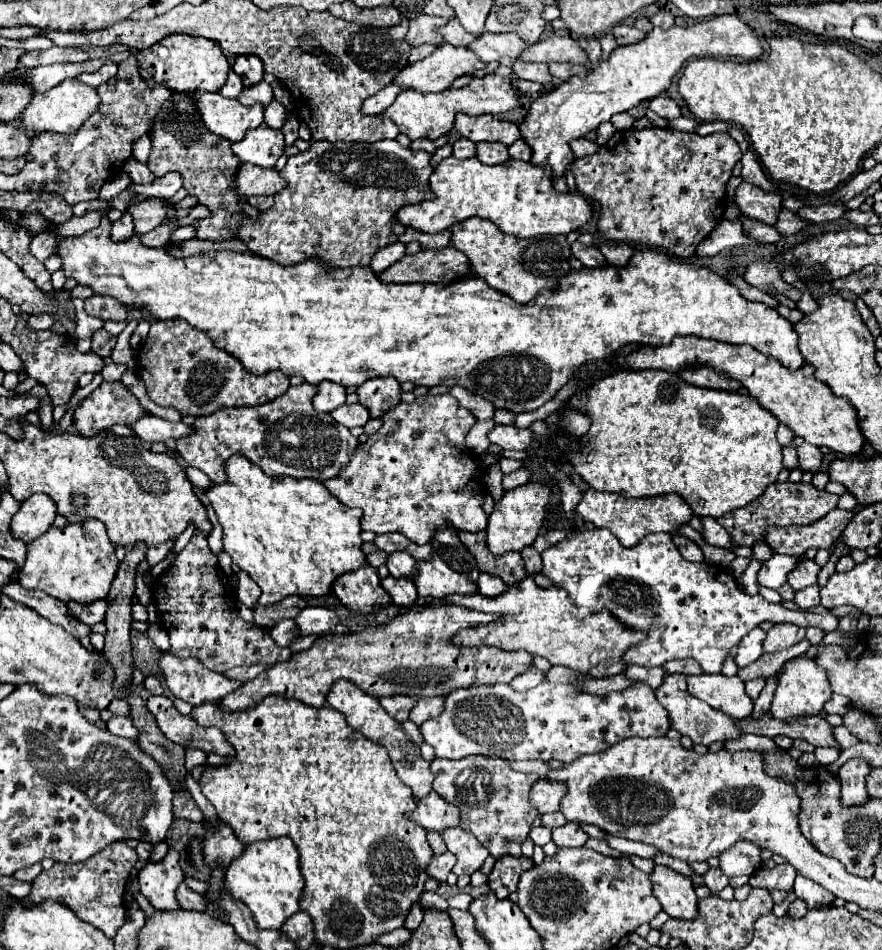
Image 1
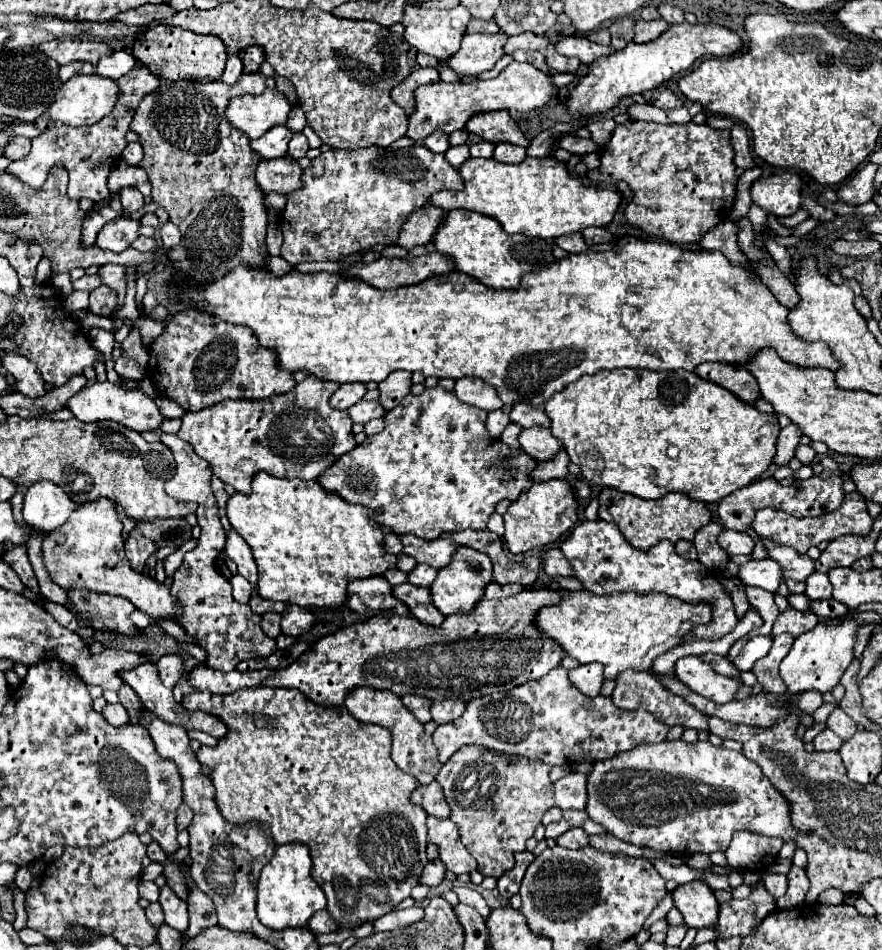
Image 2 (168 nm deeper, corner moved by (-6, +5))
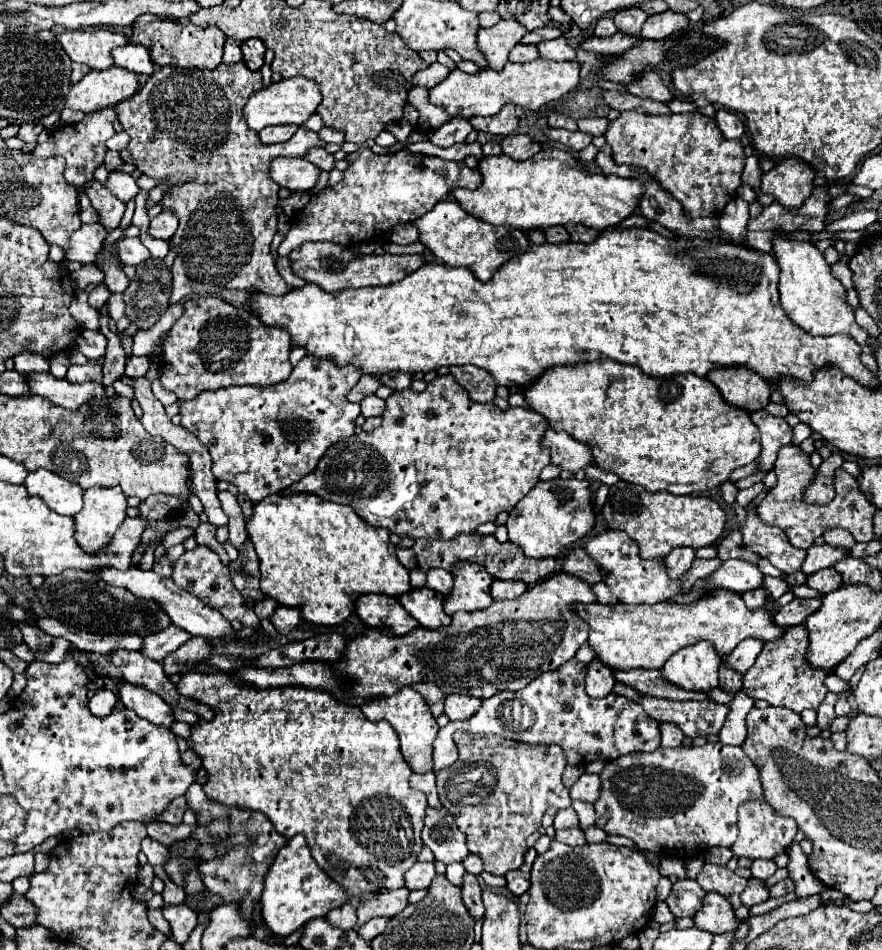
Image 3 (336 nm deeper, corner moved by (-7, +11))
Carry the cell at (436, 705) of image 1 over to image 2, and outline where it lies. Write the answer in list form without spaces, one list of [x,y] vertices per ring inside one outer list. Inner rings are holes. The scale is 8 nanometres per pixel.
[[[434,701],[432,707],[430,707],[430,713],[432,713],[432,719],[440,725],[440,723],[450,723],[454,719],[458,719],[464,711],[464,703],[462,701]]]

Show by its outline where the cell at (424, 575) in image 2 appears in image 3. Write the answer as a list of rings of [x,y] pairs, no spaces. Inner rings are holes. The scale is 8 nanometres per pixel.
[[[431,569],[427,573],[427,587],[437,593],[447,595],[447,591],[451,591],[451,587],[453,587],[453,575],[443,569]]]

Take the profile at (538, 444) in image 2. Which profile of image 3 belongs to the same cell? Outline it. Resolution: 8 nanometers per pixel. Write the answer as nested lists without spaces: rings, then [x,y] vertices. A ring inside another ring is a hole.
[[[549,429],[543,439],[543,447],[551,449],[553,465],[567,469],[573,475],[581,475],[585,467],[593,465],[591,449],[587,445],[575,441],[569,433]]]

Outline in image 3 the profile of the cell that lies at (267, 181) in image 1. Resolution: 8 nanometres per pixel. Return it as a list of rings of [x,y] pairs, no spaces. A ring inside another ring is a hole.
[[[277,157],[271,161],[271,179],[289,191],[309,191],[317,185],[321,169],[307,159]]]

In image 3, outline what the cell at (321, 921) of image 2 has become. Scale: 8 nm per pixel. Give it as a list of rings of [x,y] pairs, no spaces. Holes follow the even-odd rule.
[[[345,903],[343,907],[339,909],[333,909],[327,913],[327,921],[333,925],[333,927],[339,927],[339,929],[353,929],[355,923],[357,923],[357,913],[355,913],[355,905],[353,903]]]

